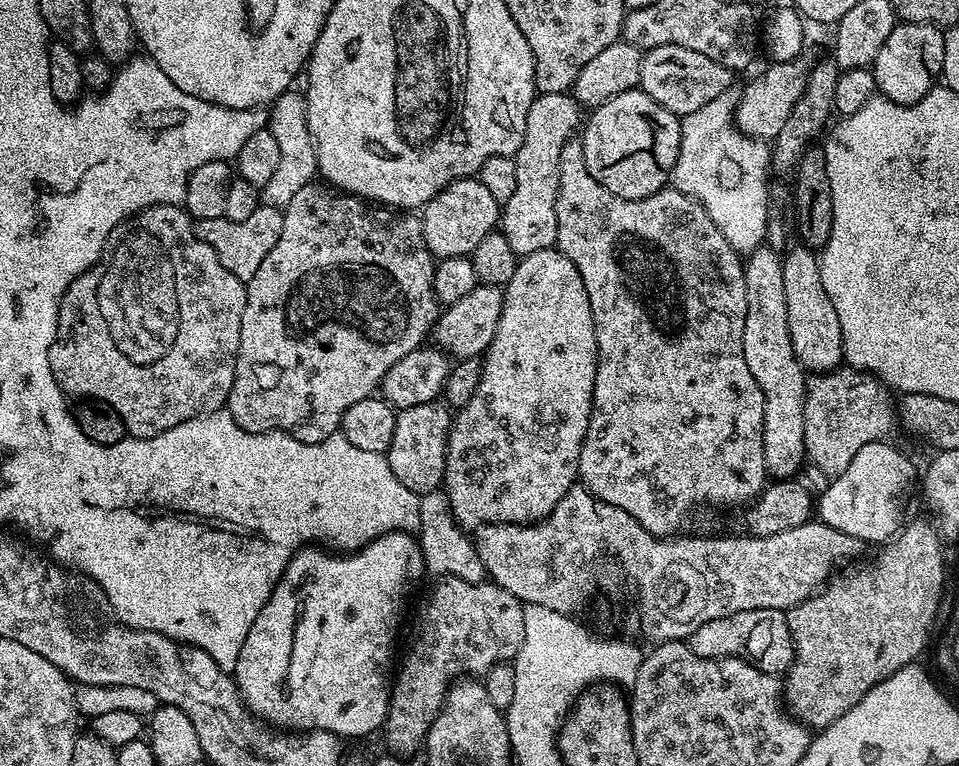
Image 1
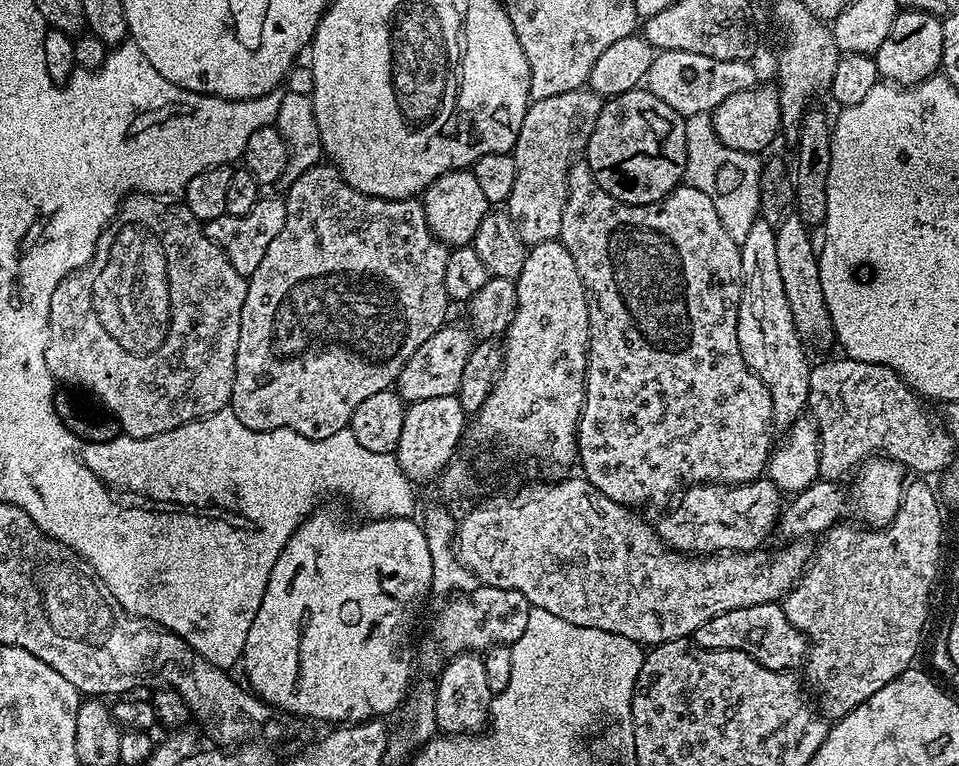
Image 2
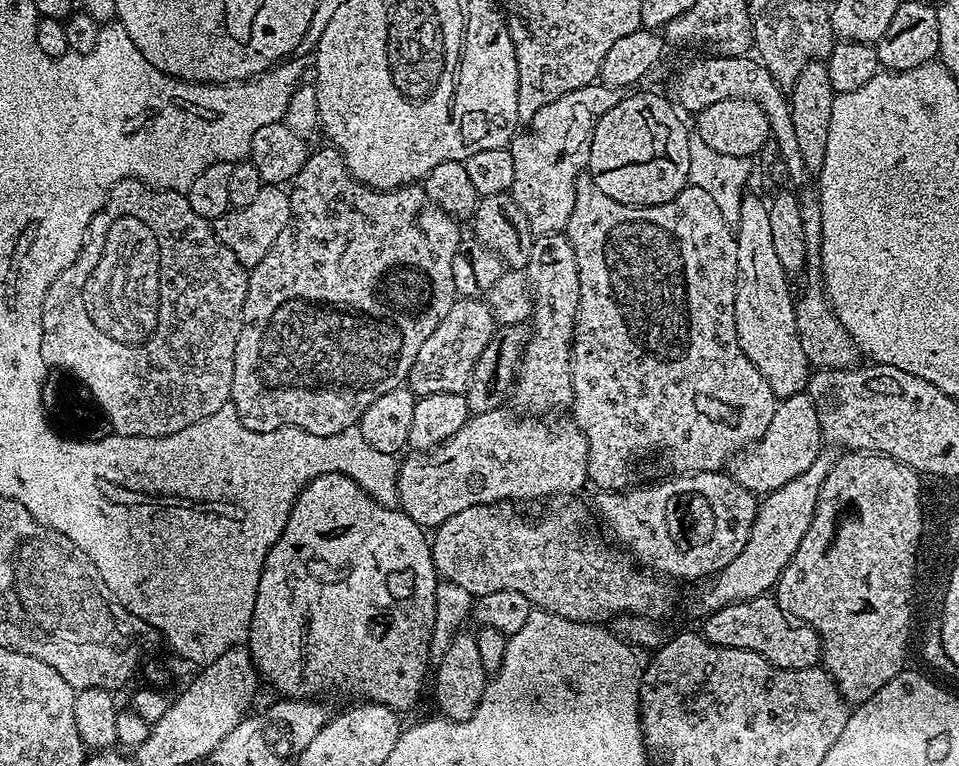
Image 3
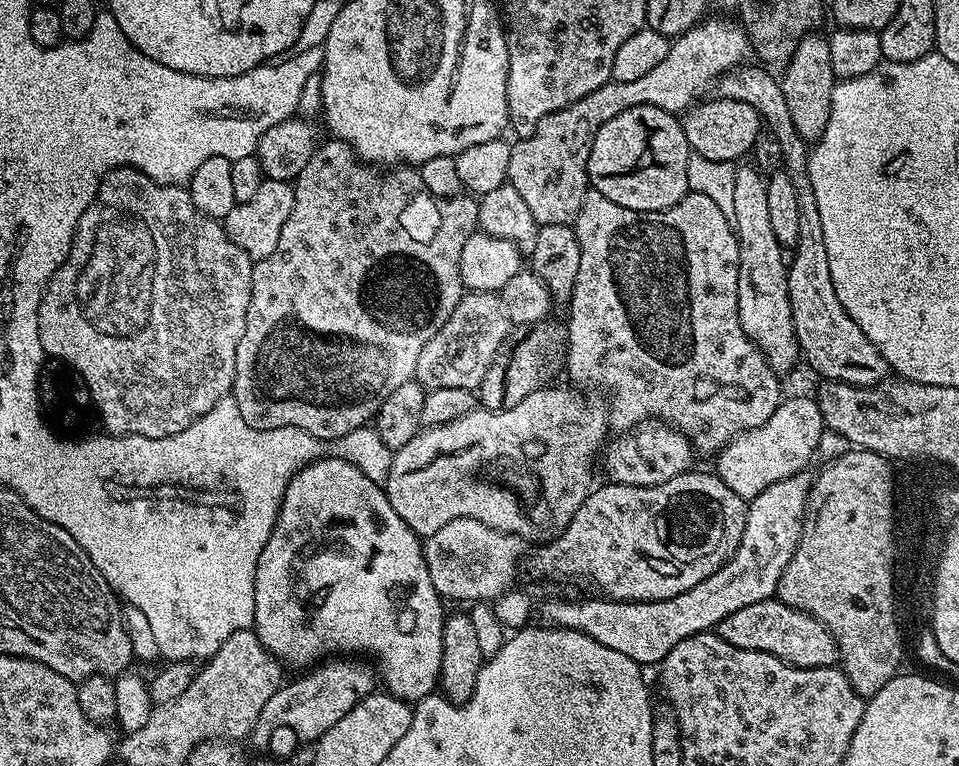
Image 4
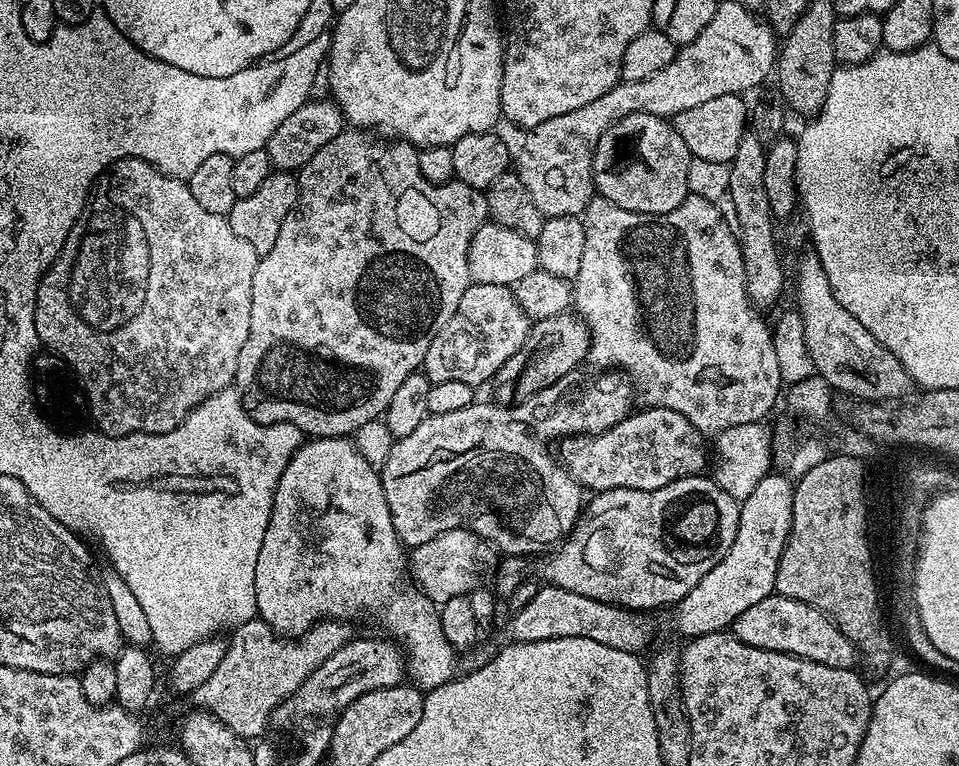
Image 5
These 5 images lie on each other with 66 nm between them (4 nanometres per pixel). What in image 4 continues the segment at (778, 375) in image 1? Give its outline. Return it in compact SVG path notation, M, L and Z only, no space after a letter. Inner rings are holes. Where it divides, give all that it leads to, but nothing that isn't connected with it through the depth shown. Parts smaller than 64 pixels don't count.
M752 162L736 164L734 174L734 214L730 218L736 229L740 251L738 270L738 314L742 330L756 343L756 349L778 374L785 374L801 359L800 344L796 340L794 322L788 297L788 270L786 252L774 238L770 227L770 209L766 207L765 173ZM748 163L748 164L744 164Z

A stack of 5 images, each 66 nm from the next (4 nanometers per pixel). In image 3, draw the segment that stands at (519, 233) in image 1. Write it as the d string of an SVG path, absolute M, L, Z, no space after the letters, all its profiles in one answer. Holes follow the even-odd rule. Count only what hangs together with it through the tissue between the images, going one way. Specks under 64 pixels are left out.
M597 82L587 84L562 98L554 98L550 106L542 106L534 118L527 121L528 132L513 136L510 145L514 158L514 182L511 194L522 206L526 222L536 236L563 233L574 210L576 180L587 169L588 155L596 121L606 110L614 110L622 98L621 89Z

